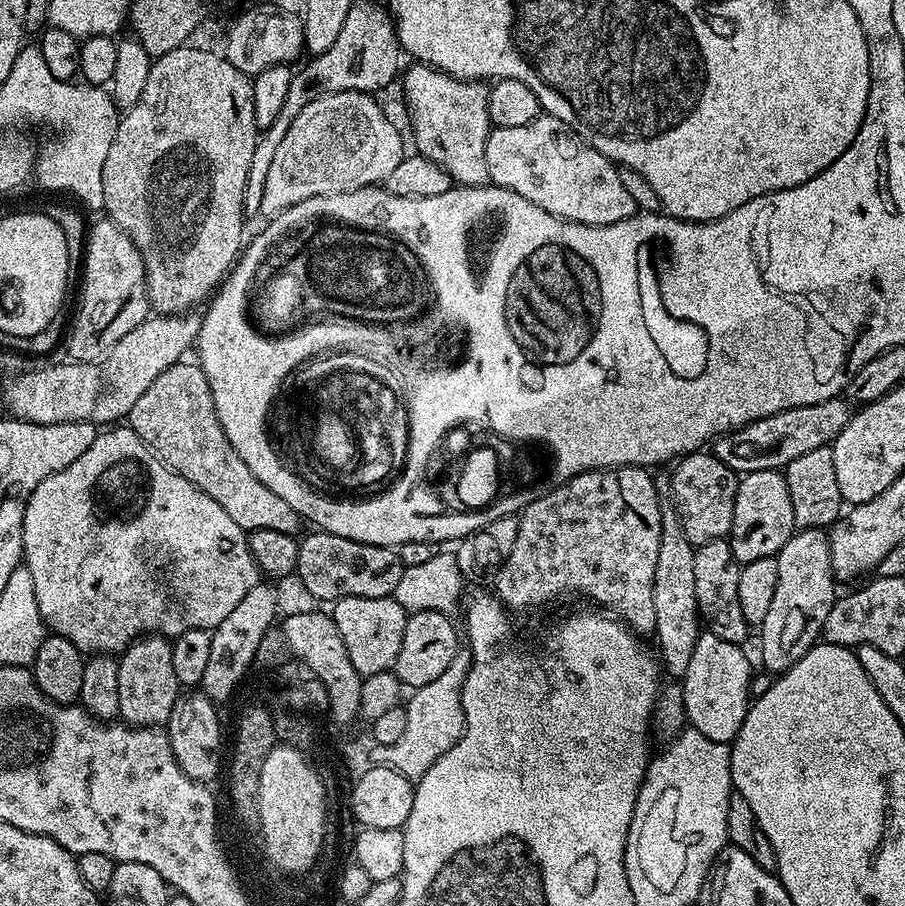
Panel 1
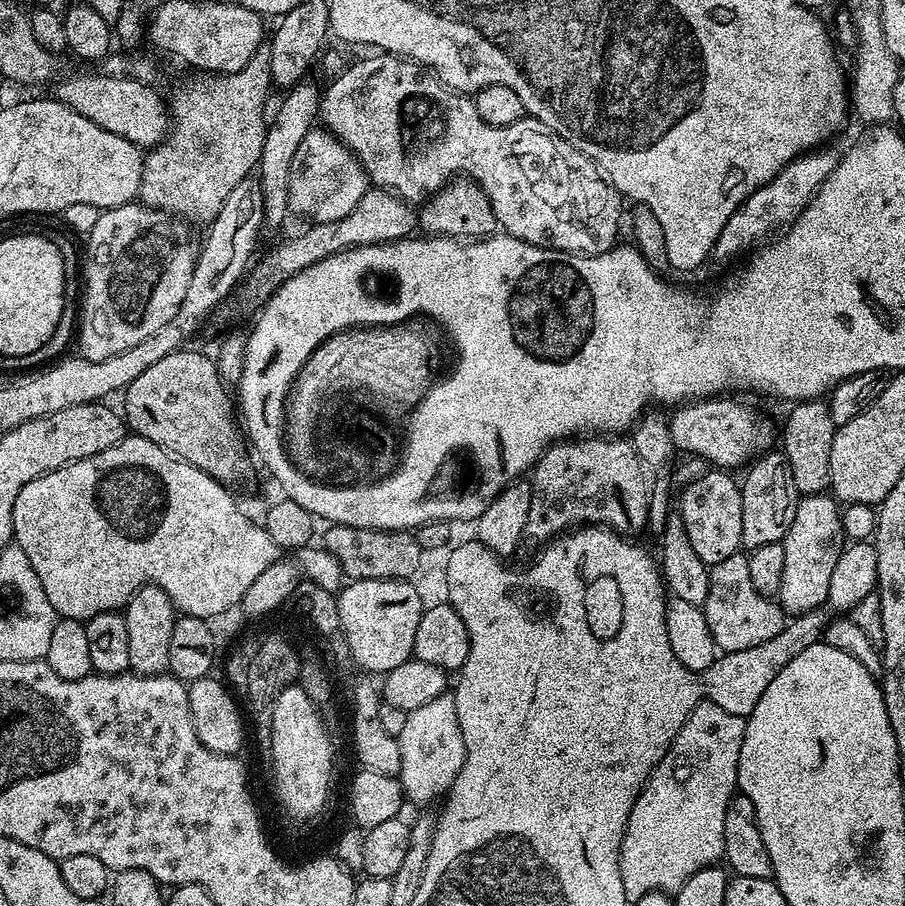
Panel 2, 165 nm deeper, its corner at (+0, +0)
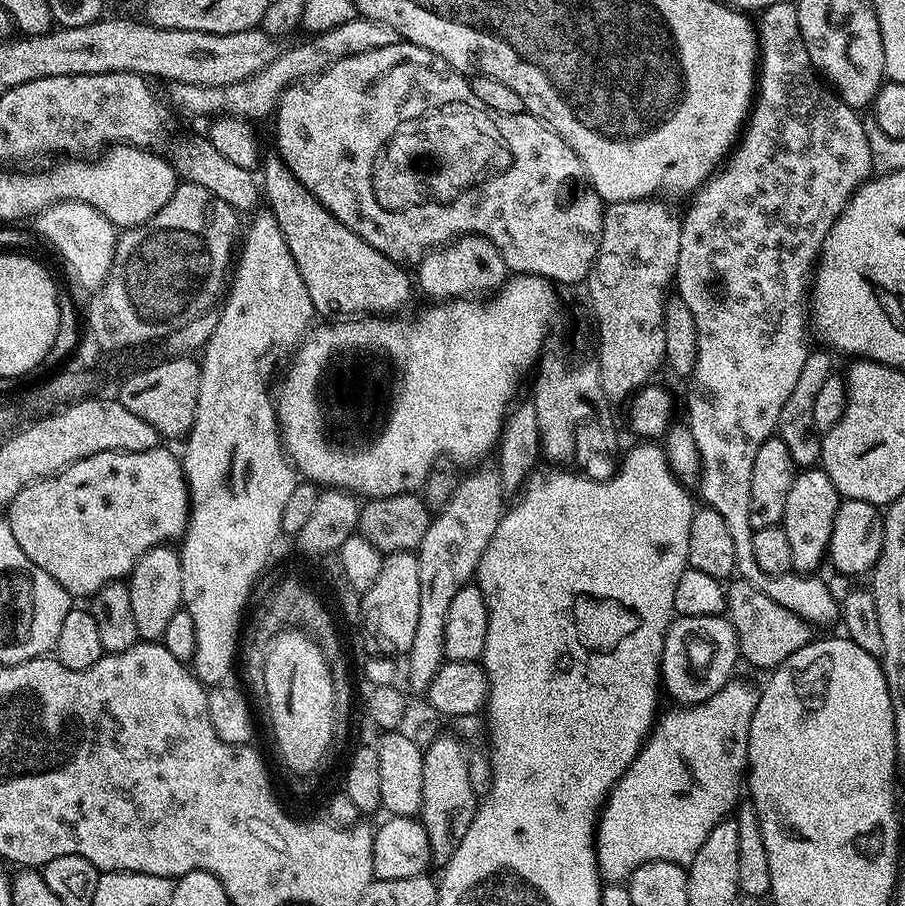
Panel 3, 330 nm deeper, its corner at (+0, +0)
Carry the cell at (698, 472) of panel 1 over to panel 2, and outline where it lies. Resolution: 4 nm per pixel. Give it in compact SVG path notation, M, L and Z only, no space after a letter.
M705 470L697 480L683 485L678 511L694 551L707 566L723 562L742 548L742 494L731 471Z

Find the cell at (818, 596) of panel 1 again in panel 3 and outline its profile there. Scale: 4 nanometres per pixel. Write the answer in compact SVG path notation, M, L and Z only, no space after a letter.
M813 466L797 471L790 486L790 494L786 494L786 510L782 521L784 533L790 542L790 558L792 559L793 572L797 574L812 574L817 571L816 567L820 563L825 563L830 534L834 530L834 518L840 508L841 499L842 497L837 492L834 482L830 482L830 478L825 474L823 467Z

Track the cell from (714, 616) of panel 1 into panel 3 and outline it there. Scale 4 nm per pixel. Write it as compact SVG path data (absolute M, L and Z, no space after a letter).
M739 578L733 579L727 585L726 593L726 616L736 631L736 646L743 663L745 660L756 668L774 670L782 661L790 658L790 654L812 643L813 625L798 614L786 610L786 606L778 606L778 602L766 598L766 594L762 594L750 582Z

